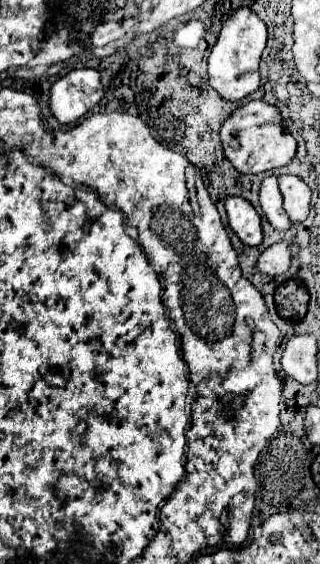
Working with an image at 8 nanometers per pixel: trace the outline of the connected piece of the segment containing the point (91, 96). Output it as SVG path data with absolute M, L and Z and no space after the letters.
M73 69L51 85L49 105L61 125L73 125L103 97L97 69Z

